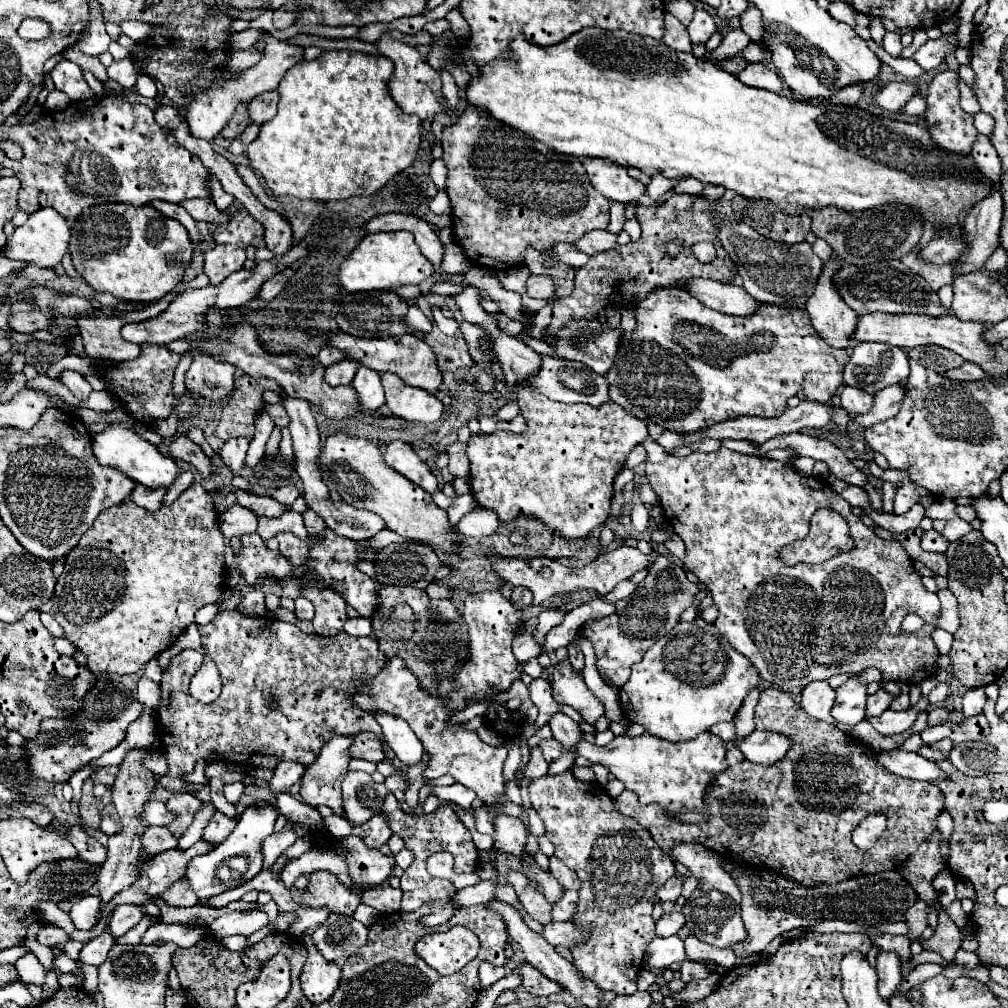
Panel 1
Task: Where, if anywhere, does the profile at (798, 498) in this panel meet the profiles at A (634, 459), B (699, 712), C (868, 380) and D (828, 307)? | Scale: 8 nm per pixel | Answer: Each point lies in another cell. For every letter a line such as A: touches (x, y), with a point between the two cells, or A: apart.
A: touches (645, 452)
B: touches (738, 651)
C: apart
D: apart

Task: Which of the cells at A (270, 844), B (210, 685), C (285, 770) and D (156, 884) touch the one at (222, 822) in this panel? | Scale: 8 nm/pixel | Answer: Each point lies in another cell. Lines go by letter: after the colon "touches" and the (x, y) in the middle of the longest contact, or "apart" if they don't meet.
A: apart
B: apart
C: apart
D: touches (207, 842)

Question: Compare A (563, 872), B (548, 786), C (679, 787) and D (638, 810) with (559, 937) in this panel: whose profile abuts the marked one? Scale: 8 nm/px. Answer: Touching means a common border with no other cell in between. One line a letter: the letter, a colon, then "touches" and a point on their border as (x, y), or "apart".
A: apart
B: touches (585, 928)
C: apart
D: apart

